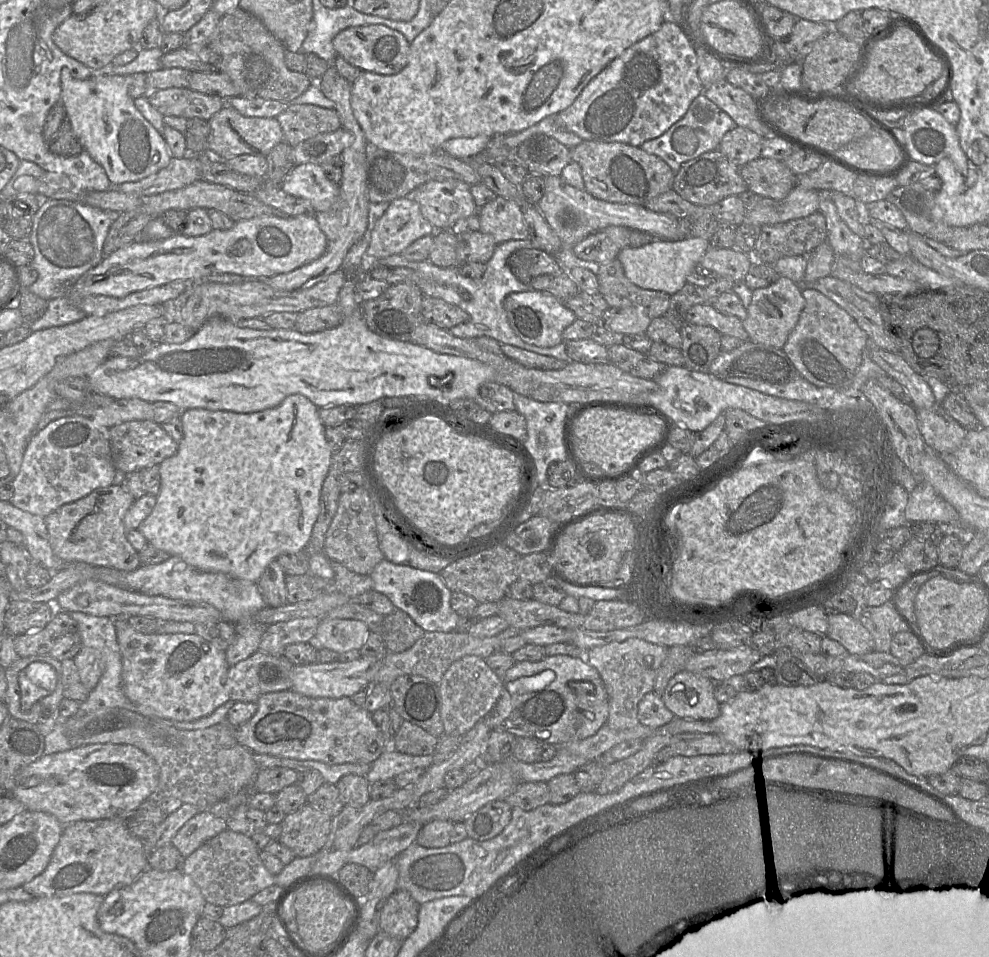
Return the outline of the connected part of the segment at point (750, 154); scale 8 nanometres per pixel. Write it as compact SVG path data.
M737 126L722 138L718 150L735 165L743 166L761 157L764 138L754 131Z

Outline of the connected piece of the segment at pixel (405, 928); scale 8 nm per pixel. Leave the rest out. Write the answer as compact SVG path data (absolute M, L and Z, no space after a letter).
M397 889L381 909L380 931L401 940L406 939L418 924L420 905L407 891Z

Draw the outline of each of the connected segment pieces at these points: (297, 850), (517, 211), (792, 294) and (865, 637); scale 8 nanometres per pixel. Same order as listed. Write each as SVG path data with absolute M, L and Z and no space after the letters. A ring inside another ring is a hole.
M306 803L284 817L277 841L291 849L296 857L315 855L327 842L331 822L328 814Z
M495 197L479 209L480 231L491 234L497 244L529 238L522 206L518 200Z
M783 276L765 288L753 290L752 300L747 308L747 318L742 322L748 333L748 340L782 349L797 324L805 304L800 285Z
M829 614L826 636L841 643L849 654L873 651L872 636L855 614Z

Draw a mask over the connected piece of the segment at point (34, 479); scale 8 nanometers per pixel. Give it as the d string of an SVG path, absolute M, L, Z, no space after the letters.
M80 415L60 418L37 430L30 438L20 471L13 480L14 493L10 503L20 510L45 518L65 504L79 500L98 488L110 486L115 473L109 428Z

